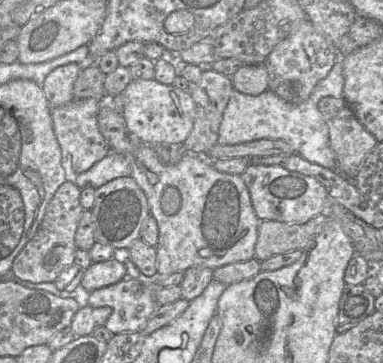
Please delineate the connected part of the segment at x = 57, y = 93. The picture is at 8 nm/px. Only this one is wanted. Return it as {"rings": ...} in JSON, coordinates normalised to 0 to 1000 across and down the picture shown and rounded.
{"rings":[[[180,174],[133,196],[110,234],[110,248],[133,298],[170,289],[196,273],[191,237],[214,176]]]}

